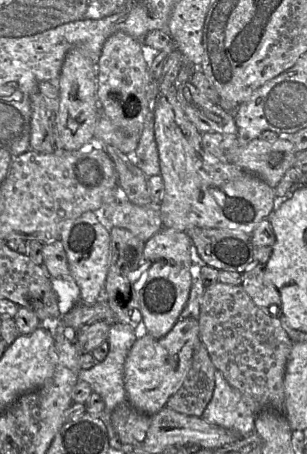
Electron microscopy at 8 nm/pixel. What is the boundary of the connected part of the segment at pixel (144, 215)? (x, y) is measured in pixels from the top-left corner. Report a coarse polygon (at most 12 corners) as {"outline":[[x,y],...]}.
{"outline":[[121,188],[103,208],[111,227],[143,242],[164,228],[159,205],[136,205]]}

